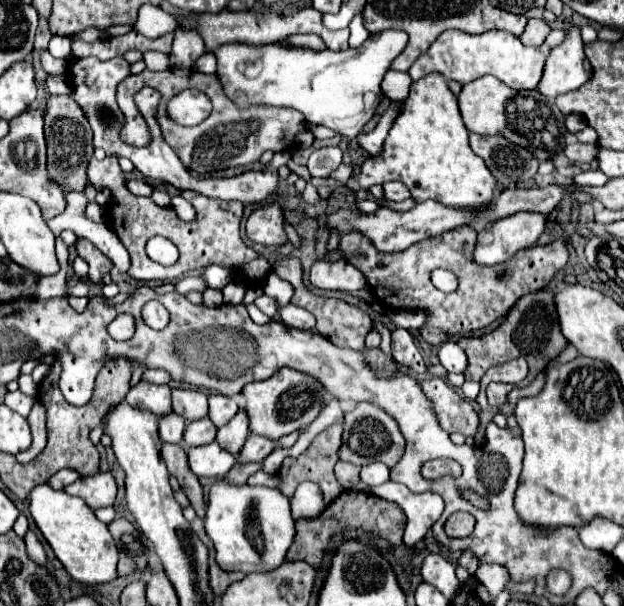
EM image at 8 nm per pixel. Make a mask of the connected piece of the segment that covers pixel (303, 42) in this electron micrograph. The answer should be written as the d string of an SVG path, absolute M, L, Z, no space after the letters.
M293 34L279 42L283 45L309 48L309 50L323 50L325 44L315 34Z

